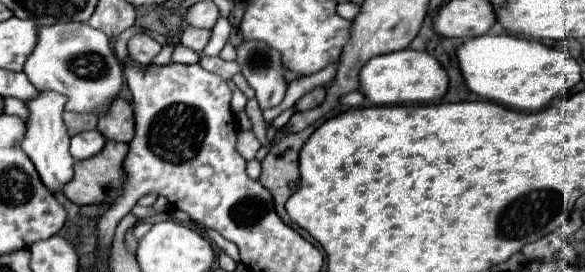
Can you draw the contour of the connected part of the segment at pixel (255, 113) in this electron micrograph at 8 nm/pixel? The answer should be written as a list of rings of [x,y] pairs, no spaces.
[[[256,98],[249,99],[245,111],[248,114],[252,122],[252,130],[261,143],[261,146],[268,146],[272,141],[269,141],[266,137],[266,126],[262,111],[259,108]]]

